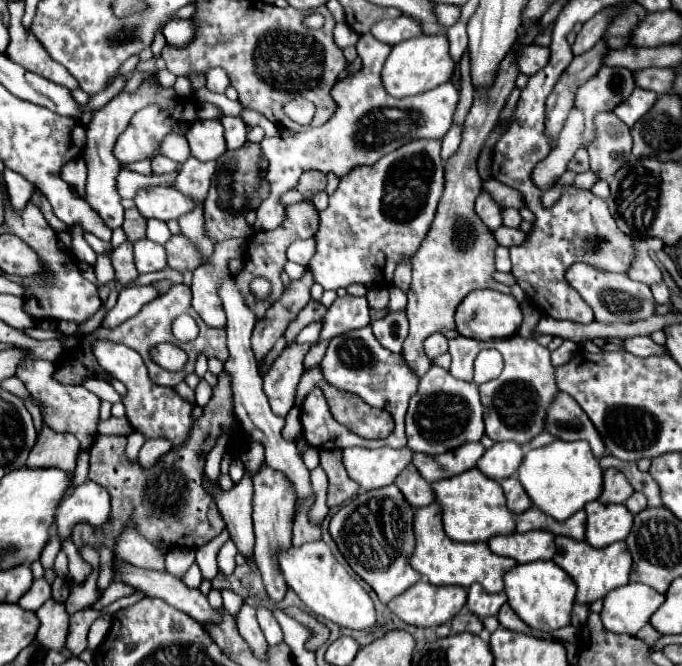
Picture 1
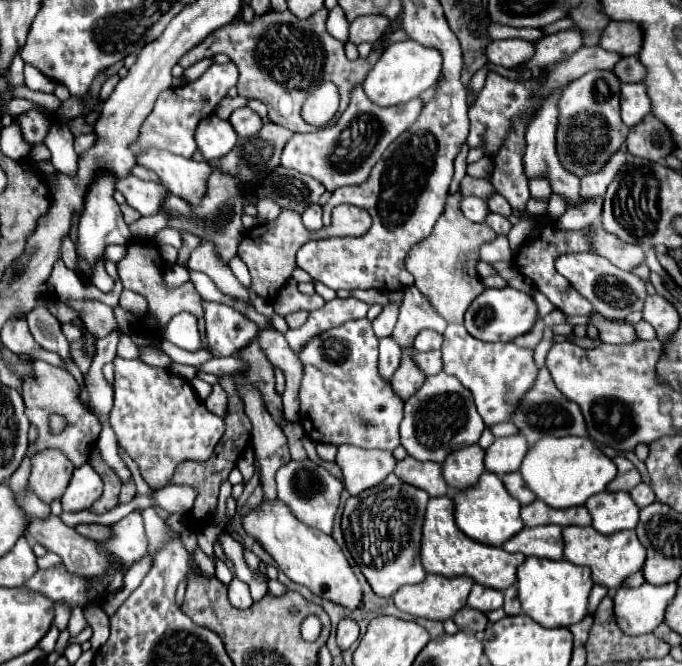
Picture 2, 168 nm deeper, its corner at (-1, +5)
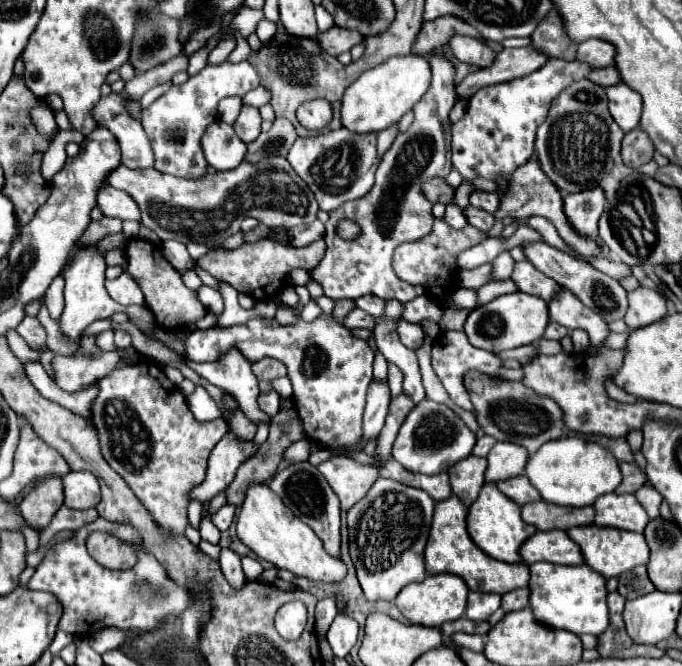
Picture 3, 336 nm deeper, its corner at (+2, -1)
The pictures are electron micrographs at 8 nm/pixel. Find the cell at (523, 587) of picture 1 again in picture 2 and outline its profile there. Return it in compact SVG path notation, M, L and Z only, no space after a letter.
M528 557L518 569L518 591L522 611L542 627L568 627L580 623L588 615L588 595L594 587L588 567L574 565L566 559L552 561Z

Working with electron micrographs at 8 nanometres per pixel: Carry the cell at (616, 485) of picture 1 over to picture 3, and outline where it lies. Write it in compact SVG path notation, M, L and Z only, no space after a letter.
M621 463L619 465L621 467L621 475L623 475L623 481L621 481L621 485L615 489L615 493L635 493L641 485L643 485L643 481L645 481L645 475L639 471L639 467L637 465L633 465L633 463Z

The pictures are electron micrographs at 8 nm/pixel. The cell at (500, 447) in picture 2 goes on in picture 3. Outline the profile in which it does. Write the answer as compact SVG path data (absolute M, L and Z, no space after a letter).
M495 443L495 447L487 455L487 481L503 481L523 473L529 455L527 449L515 443Z

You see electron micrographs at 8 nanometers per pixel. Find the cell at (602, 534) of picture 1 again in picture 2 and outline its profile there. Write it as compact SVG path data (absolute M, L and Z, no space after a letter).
M602 491L586 501L592 515L592 527L598 533L614 533L624 529L634 529L638 525L638 505L626 491L610 493Z

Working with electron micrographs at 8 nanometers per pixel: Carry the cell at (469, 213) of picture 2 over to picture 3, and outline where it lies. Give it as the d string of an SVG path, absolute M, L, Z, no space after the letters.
M449 203L447 205L447 213L445 213L445 221L455 227L455 229L463 229L467 225L467 217L463 213L461 207L457 207L455 203Z

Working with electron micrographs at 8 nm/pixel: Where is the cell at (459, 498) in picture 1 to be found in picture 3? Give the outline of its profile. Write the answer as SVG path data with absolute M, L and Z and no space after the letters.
M485 483L477 501L467 511L467 533L473 539L473 543L485 551L487 555L505 561L505 563L517 563L519 559L519 547L521 543L531 537L537 529L533 525L523 523L521 519L521 507L515 505L509 497L503 497L499 493L495 483Z

